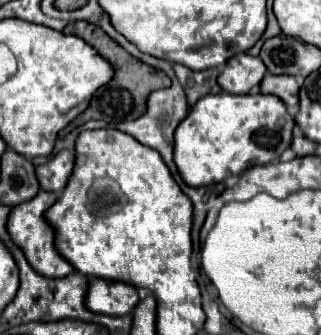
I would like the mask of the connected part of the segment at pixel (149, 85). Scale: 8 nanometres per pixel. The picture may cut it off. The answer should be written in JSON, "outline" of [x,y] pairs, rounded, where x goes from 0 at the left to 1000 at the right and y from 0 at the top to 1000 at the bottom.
{"outline":[[[243,60],[243,66],[212,72],[212,78],[199,84],[199,96],[262,113],[280,137],[293,137],[293,143],[305,149],[305,161],[318,161],[324,173],[336,173],[336,185],[349,185],[349,197],[355,197],[355,209],[361,209],[355,239],[349,239],[336,257],[318,257],[318,263],[293,281],[274,334],[268,334],[262,346],[249,346],[249,352],[231,364],[231,382],[249,376],[255,364],[280,358],[280,352],[287,352],[287,358],[324,358],[324,364],[336,364],[336,370],[368,370],[368,364],[380,364],[380,358],[417,358],[424,346],[436,346],[436,340],[455,328],[455,299],[461,299],[467,275],[498,269],[498,263],[523,263],[523,257],[536,251],[530,233],[523,233],[505,209],[474,203],[474,197],[436,185],[430,173],[405,167],[405,161],[399,161],[374,131],[361,131],[305,72],[280,72],[280,66]]]}

